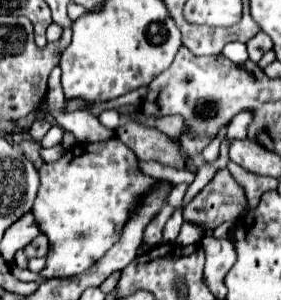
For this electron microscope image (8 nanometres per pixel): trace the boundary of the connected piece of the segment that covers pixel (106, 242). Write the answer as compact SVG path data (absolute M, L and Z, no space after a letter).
M117 137L103 143L75 145L57 163L39 169L41 189L33 205L33 215L41 231L49 237L47 265L43 277L69 277L83 273L101 259L121 235L129 209L149 191L153 177L137 173L135 153Z

